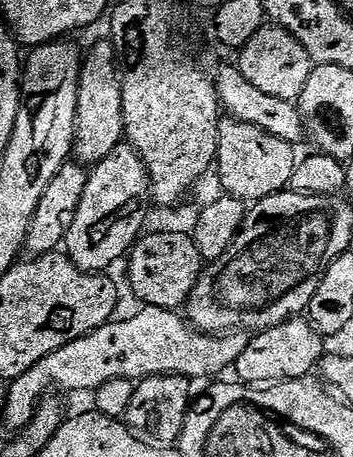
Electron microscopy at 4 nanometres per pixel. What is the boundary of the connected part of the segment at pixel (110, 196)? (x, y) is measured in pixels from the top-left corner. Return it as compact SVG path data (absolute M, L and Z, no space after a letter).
M130 144L117 145L102 162L90 169L85 194L81 194L77 214L67 231L66 255L83 272L106 273L110 264L122 261L134 248L144 231L147 207L152 204L151 176L143 160Z

